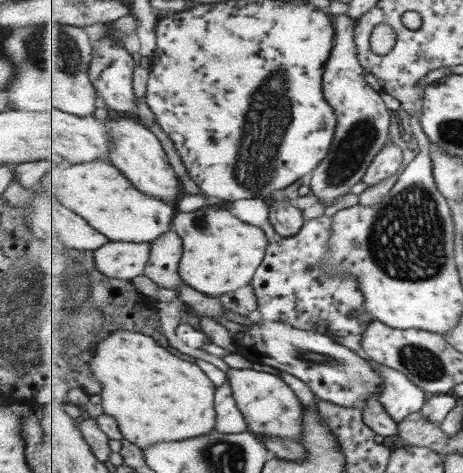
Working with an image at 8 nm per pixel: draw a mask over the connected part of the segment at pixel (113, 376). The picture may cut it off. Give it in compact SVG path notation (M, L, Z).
M129 330L115 331L113 334L109 335L107 340L103 340L101 344L99 344L99 347L97 347L96 350L96 355L90 360L90 365L93 375L97 377L97 381L99 381L101 387L103 387L100 396L104 412L117 419L117 422L120 424L119 428L124 434L124 438L130 440L133 444L139 446L139 448L145 450L147 447L151 447L152 444L160 443L161 441L182 441L187 440L187 438L192 439L198 436L203 436L208 432L216 430L217 411L215 404L217 386L209 379L208 374L204 372L204 369L202 369L199 364L182 360L175 356L175 354L171 354L171 352L168 352L165 348L157 344L151 336L139 332L129 332Z

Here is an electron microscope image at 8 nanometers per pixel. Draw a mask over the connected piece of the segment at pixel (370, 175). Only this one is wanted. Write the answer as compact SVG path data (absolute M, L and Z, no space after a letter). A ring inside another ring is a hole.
M386 144L382 151L372 160L371 166L364 174L365 184L367 186L373 186L379 181L389 178L391 175L395 175L395 172L401 170L401 164L403 164L403 150L395 144Z

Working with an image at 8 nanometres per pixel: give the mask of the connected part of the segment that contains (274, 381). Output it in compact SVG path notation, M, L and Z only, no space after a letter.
M233 368L228 370L228 382L241 412L248 422L249 432L259 440L263 437L281 437L293 439L302 444L304 435L304 406L295 396L295 392L279 376L269 372L259 372L251 368Z

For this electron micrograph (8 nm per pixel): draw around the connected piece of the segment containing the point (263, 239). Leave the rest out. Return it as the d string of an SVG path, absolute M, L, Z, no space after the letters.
M207 205L189 213L177 211L173 224L173 230L181 236L185 248L180 266L181 277L187 285L207 296L218 298L226 292L251 285L256 278L257 270L268 255L270 244L265 232L257 226L239 220L229 210L220 209L219 206Z

